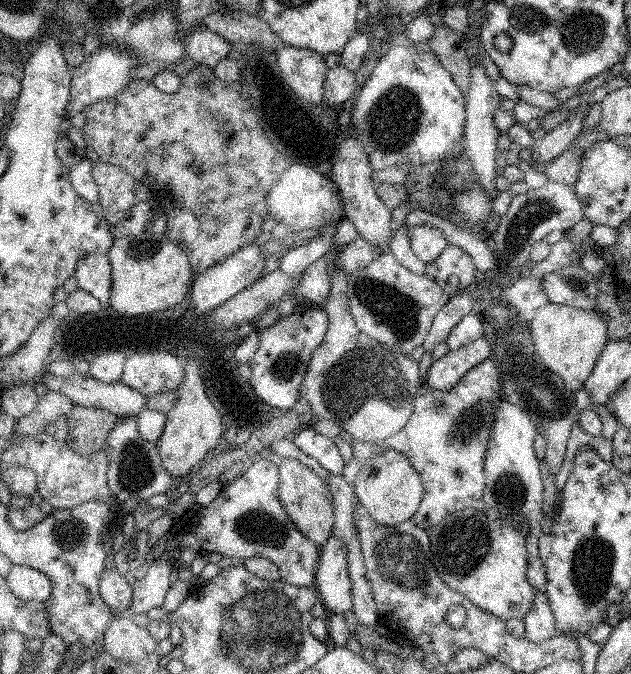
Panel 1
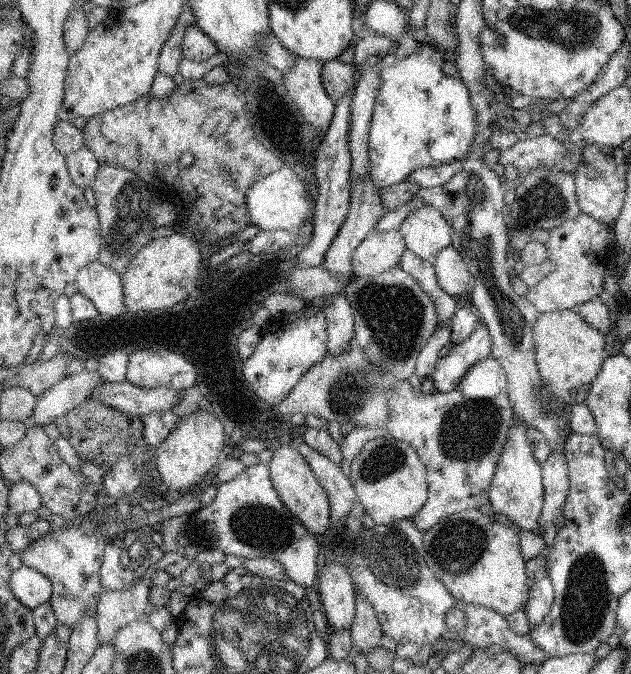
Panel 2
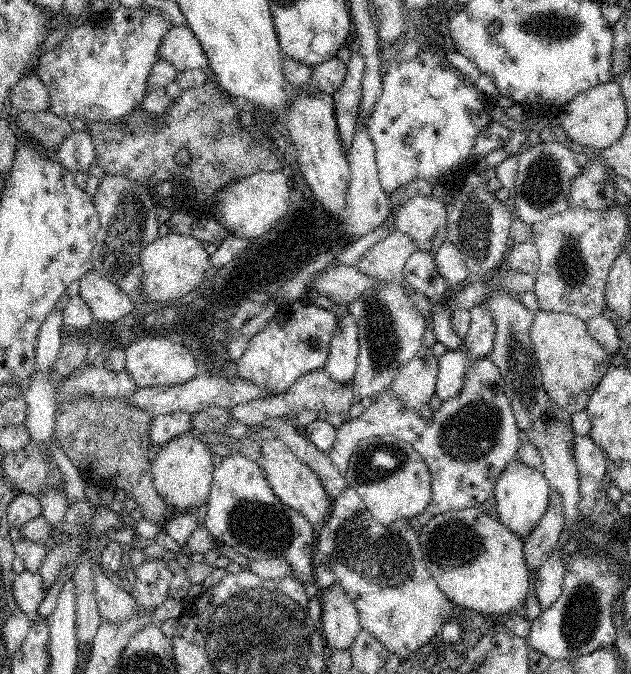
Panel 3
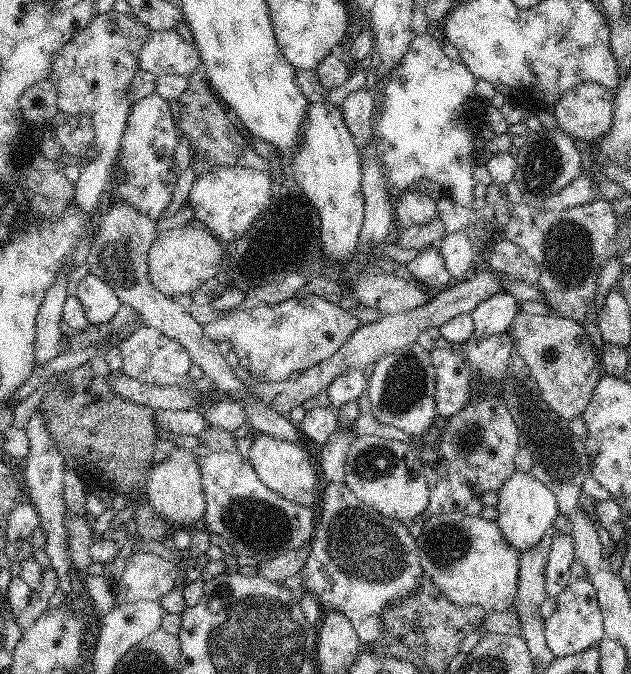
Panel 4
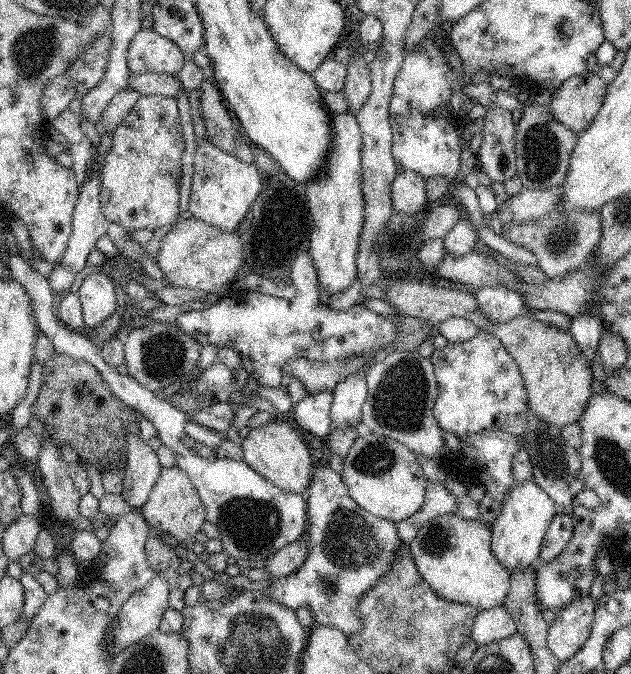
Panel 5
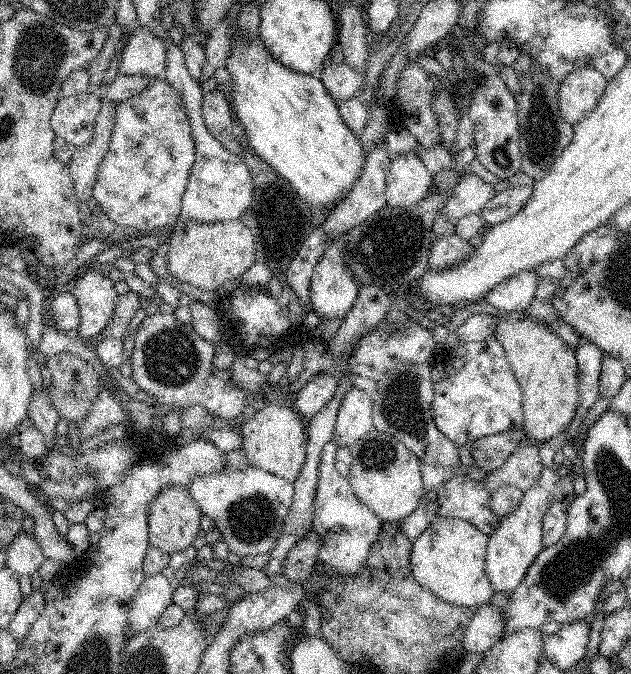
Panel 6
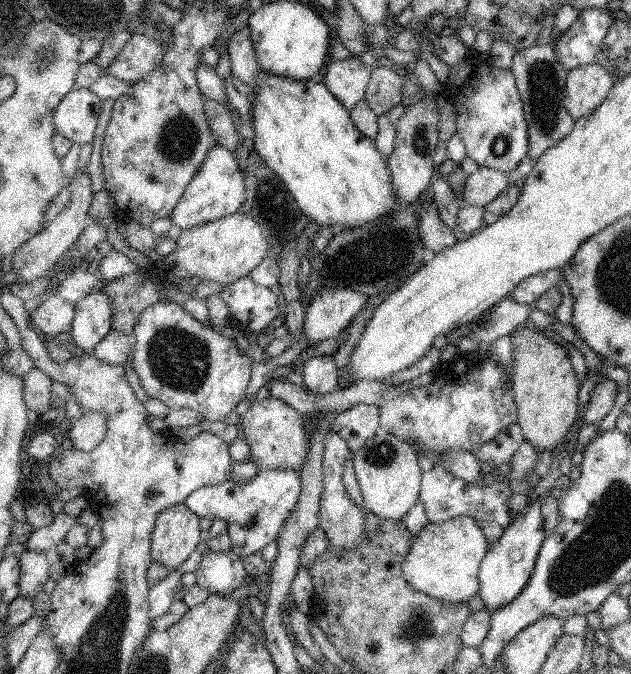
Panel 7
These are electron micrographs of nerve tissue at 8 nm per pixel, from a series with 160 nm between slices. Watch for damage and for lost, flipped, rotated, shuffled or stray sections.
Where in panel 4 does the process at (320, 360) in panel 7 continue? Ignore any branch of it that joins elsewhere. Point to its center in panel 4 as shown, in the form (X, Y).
(320, 425)

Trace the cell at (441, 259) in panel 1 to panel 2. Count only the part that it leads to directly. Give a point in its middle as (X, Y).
(454, 274)

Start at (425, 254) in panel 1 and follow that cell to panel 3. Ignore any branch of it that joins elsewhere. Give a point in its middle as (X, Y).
(426, 219)

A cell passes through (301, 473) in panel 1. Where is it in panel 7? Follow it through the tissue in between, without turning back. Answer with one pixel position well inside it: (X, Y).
(278, 434)

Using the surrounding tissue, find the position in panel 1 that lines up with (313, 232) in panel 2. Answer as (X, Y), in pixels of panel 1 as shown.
(313, 232)

